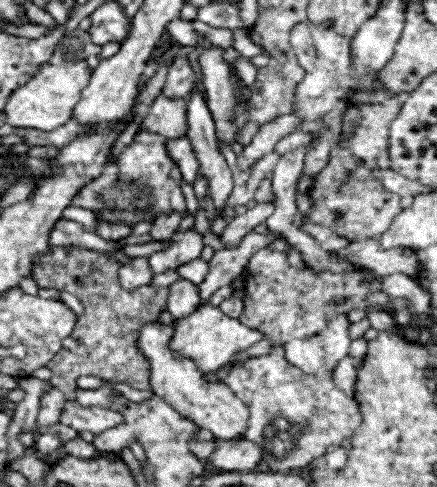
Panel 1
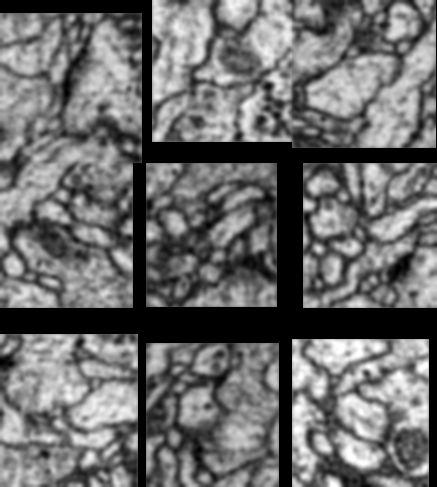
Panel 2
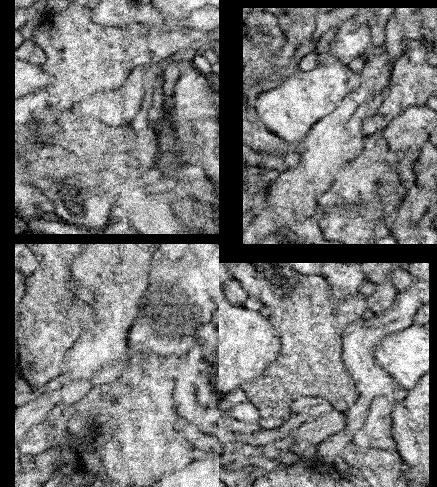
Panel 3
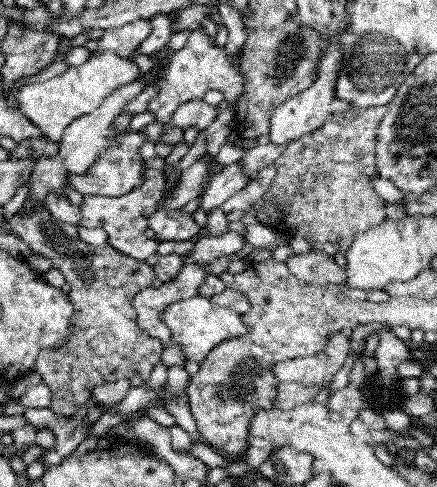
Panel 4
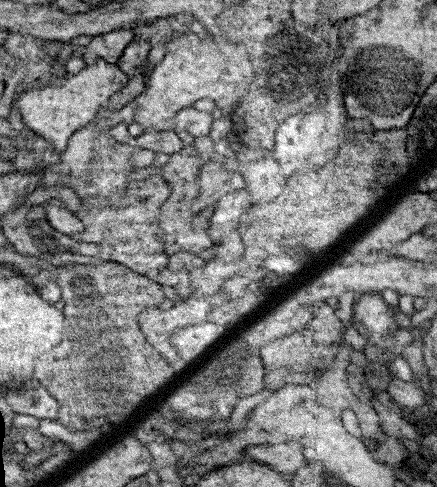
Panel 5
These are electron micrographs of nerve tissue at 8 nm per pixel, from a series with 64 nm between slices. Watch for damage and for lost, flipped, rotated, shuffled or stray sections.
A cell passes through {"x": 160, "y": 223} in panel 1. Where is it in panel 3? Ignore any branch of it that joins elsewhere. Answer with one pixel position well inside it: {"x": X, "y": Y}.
{"x": 419, "y": 198}

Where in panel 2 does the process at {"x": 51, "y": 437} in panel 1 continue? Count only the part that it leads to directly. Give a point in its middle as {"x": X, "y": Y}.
{"x": 183, "y": 286}

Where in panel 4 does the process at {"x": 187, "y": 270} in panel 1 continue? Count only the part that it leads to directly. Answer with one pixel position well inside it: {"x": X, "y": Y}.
{"x": 170, "y": 247}

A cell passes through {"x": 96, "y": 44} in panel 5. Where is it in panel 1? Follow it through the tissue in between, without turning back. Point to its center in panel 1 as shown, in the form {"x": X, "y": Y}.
{"x": 109, "y": 27}

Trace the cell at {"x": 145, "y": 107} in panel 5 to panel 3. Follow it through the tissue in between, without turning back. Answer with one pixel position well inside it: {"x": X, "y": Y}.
{"x": 413, "y": 80}

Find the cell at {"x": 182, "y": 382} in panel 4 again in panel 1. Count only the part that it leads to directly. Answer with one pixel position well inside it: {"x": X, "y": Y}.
{"x": 166, "y": 436}

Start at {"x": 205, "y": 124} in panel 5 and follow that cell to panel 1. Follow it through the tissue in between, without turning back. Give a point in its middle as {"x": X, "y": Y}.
{"x": 169, "y": 118}

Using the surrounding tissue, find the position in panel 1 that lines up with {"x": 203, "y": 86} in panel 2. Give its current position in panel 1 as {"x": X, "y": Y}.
{"x": 349, "y": 110}

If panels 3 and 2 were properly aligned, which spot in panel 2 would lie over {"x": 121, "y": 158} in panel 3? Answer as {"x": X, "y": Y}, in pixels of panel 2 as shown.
{"x": 35, "y": 105}

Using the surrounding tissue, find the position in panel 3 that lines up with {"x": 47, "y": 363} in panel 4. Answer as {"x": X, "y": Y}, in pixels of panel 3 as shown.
{"x": 249, "y": 381}

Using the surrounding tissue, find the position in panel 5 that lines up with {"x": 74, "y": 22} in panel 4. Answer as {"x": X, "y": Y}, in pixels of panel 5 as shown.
{"x": 70, "y": 27}

